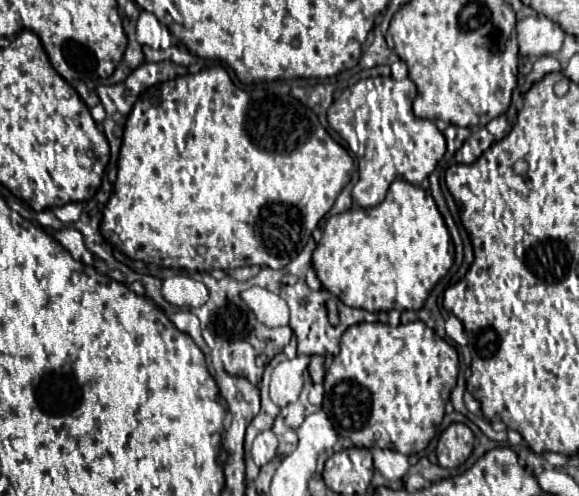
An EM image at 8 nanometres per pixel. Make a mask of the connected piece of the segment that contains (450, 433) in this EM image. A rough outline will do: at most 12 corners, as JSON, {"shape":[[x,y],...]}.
{"shape":[[450,424],[438,438],[442,468],[468,460],[474,434],[466,424]]}

